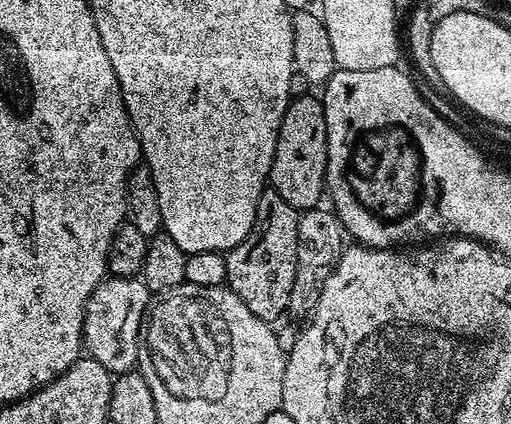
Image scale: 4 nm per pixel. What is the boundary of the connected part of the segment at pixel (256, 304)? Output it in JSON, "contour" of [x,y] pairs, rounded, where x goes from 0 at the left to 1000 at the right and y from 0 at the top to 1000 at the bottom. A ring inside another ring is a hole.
{"contour":[[[530,441],[519,443],[505,469],[505,488],[497,507],[497,535],[489,535],[489,554],[474,564],[454,587],[444,590],[446,658],[444,679],[458,684],[505,743],[505,752],[540,762],[560,738],[573,684],[579,623],[583,620],[583,531],[589,505],[552,460],[544,460]]]}

